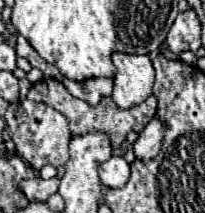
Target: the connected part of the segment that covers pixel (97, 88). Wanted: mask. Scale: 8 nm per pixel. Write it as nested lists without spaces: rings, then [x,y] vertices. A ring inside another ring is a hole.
[[[63,78],[63,84],[75,98],[85,100],[91,106],[97,106],[103,98],[111,96],[113,92],[111,78],[91,78],[87,82],[71,82],[69,78]]]

